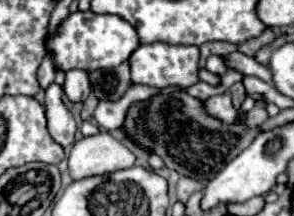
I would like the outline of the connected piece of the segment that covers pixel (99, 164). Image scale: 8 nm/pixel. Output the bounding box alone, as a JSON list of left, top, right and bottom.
[69,132,135,180]

